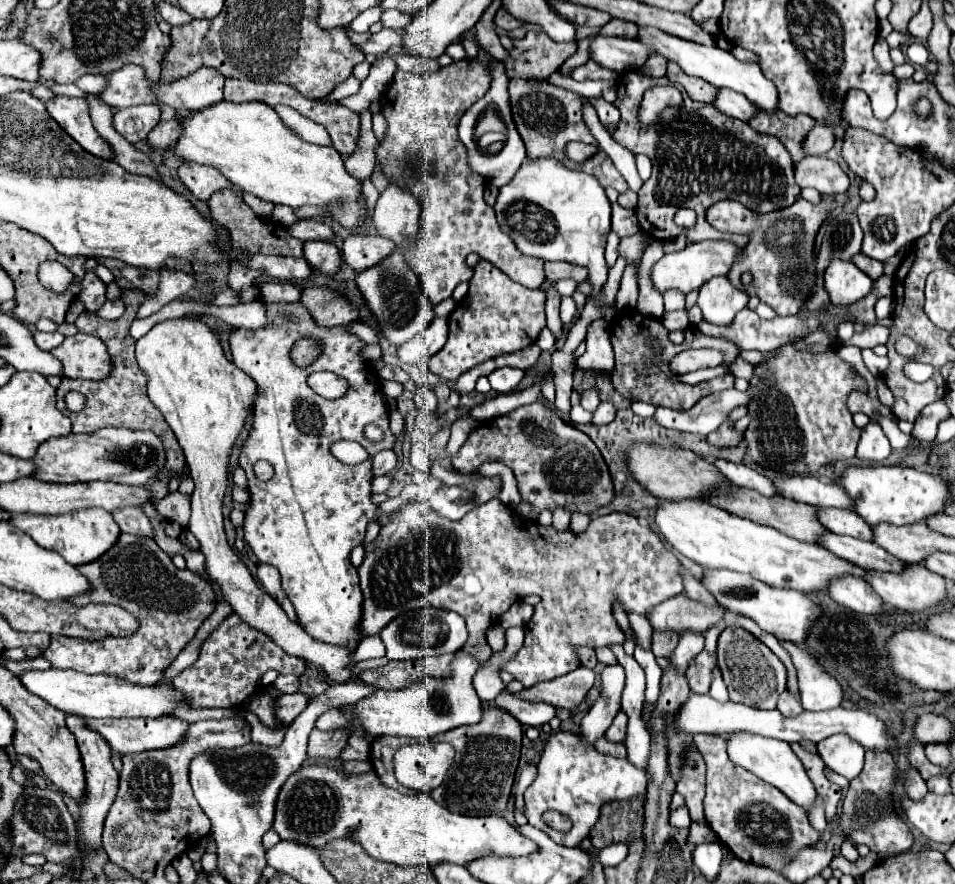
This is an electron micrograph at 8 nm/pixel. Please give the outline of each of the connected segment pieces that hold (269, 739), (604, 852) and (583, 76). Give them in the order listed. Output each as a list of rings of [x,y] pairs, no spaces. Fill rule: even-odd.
[[[235,708],[238,712],[243,712],[245,720],[252,727],[251,740],[252,742],[264,744],[270,747],[276,747],[280,745],[284,739],[284,729],[277,730],[270,729],[260,723],[256,715],[250,711],[242,711],[242,708]]]
[[[618,842],[618,844],[610,844],[610,846],[606,846],[606,848],[600,848],[596,860],[598,860],[602,866],[618,866],[618,864],[626,858],[626,854],[628,854],[626,844]]]
[[[588,60],[584,66],[578,66],[574,68],[572,72],[572,78],[578,80],[578,82],[584,82],[584,80],[606,80],[606,78],[616,78],[616,72],[610,72],[598,64],[594,64],[592,60]]]

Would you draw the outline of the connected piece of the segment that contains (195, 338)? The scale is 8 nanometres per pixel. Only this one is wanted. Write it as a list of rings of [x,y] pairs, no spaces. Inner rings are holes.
[[[172,318],[158,322],[144,338],[140,338],[140,344],[136,344],[136,360],[148,378],[150,402],[162,412],[186,454],[190,476],[196,484],[188,530],[200,542],[208,576],[218,584],[224,600],[246,624],[264,632],[286,654],[300,656],[306,662],[320,666],[330,686],[346,684],[354,678],[352,652],[344,646],[316,640],[308,632],[302,632],[298,622],[290,622],[276,600],[256,586],[248,568],[226,542],[220,512],[226,494],[226,458],[252,408],[256,384],[224,356],[218,336],[200,318]]]

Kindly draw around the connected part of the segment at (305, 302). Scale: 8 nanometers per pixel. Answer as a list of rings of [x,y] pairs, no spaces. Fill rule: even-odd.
[[[304,288],[298,300],[318,326],[342,326],[358,318],[346,298],[330,288]]]

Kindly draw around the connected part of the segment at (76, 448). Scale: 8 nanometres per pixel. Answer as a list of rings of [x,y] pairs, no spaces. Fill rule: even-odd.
[[[102,428],[90,434],[58,436],[42,442],[30,460],[36,470],[34,478],[42,482],[92,482],[92,480],[112,480],[128,486],[144,486],[150,478],[158,474],[164,466],[164,446],[154,432],[146,430],[126,430],[126,428]]]

